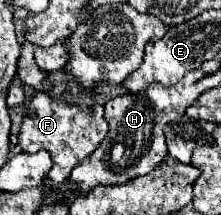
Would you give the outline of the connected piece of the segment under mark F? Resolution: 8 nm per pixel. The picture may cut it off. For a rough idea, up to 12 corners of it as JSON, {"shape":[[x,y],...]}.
{"shape":[[36,92],[20,148],[48,150],[58,184],[108,134],[104,106]]}

